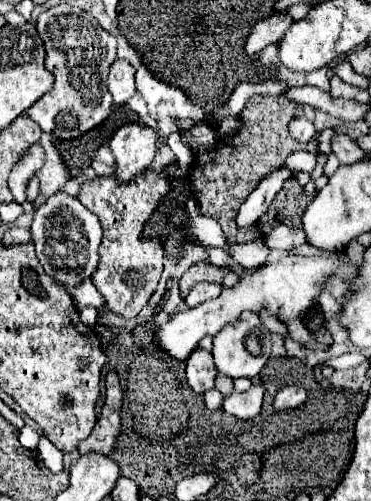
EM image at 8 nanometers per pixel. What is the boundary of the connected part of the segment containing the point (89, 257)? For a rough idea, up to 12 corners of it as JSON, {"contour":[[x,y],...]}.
{"contour":[[76,197],[38,207],[44,271],[78,287],[98,267],[102,227]]}

